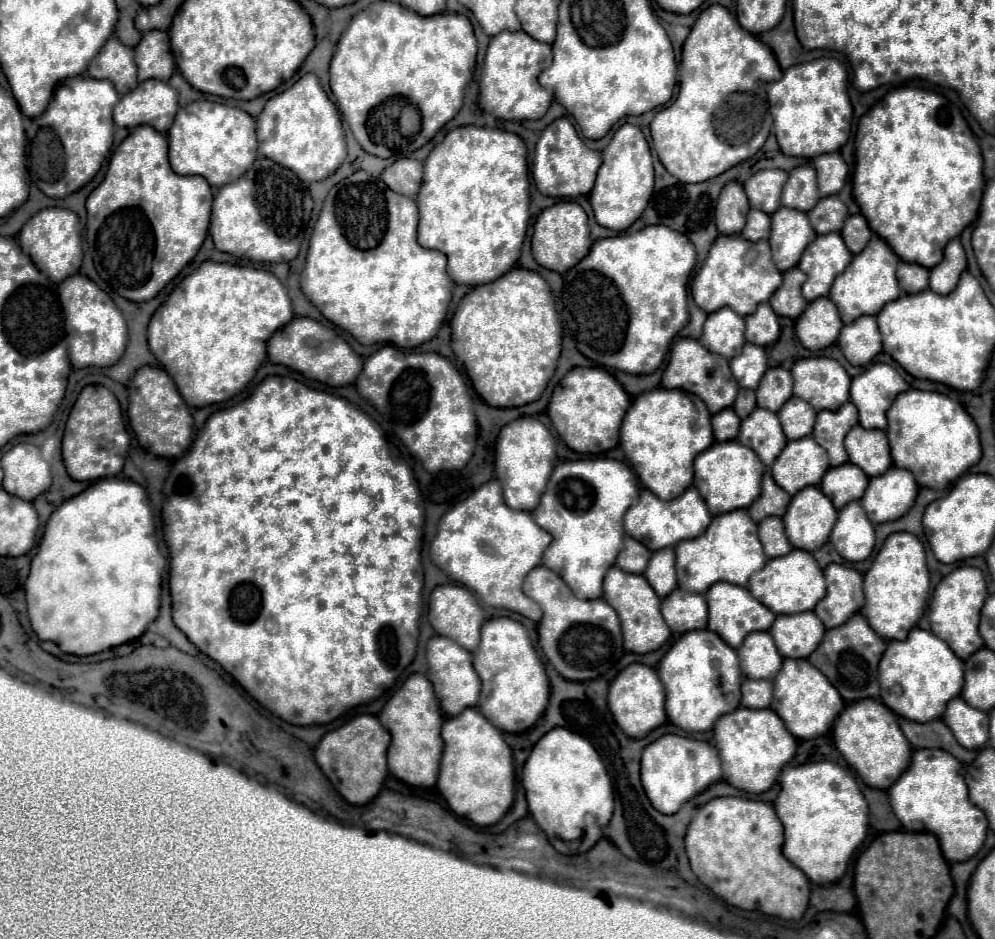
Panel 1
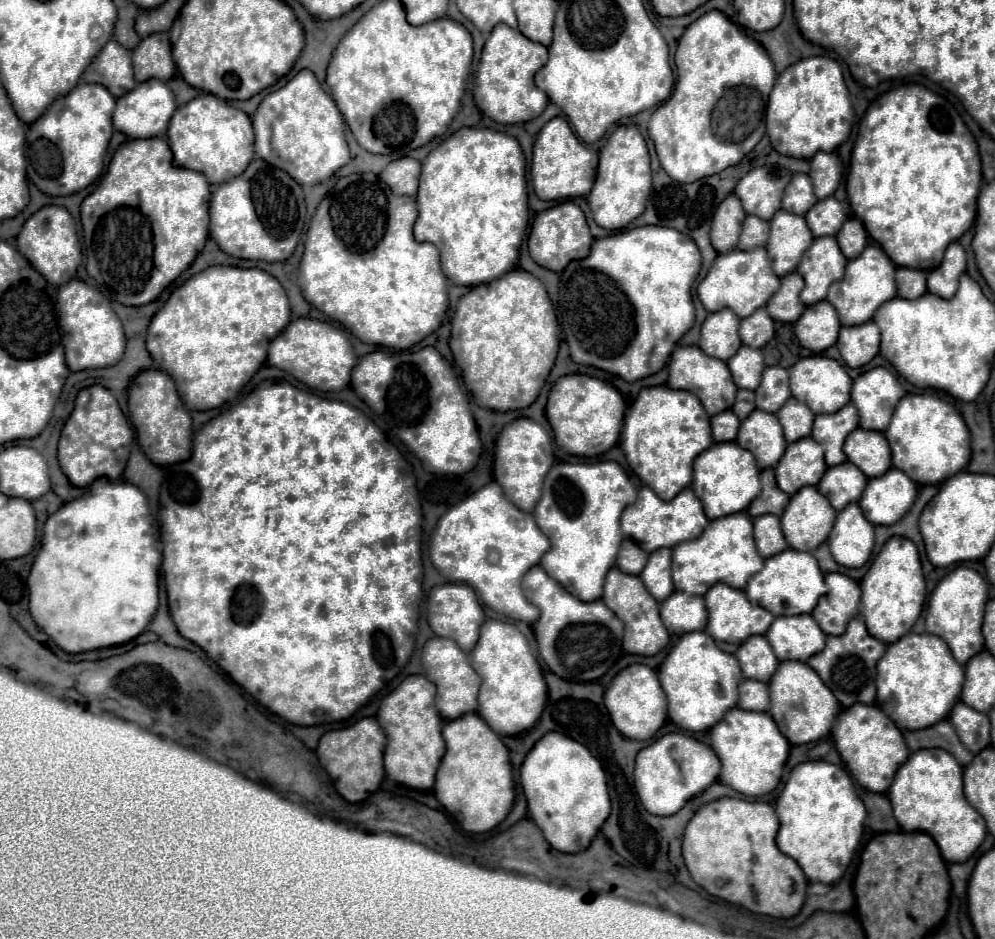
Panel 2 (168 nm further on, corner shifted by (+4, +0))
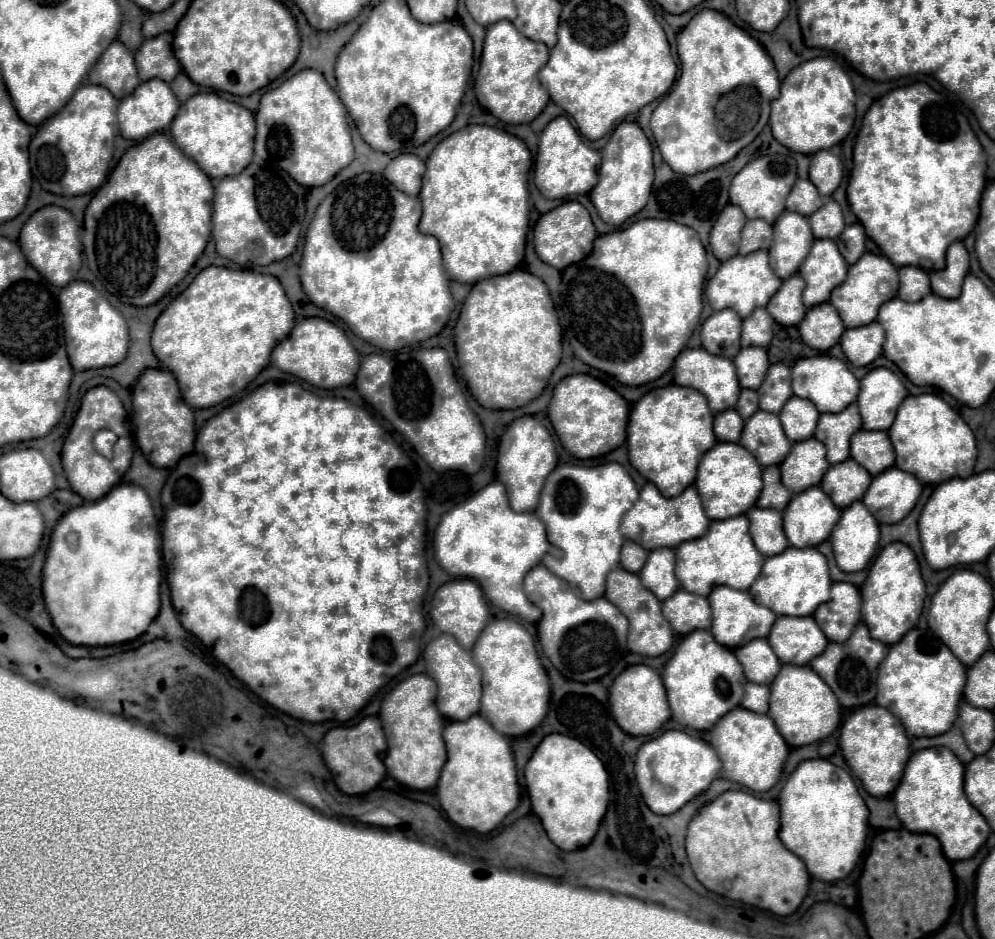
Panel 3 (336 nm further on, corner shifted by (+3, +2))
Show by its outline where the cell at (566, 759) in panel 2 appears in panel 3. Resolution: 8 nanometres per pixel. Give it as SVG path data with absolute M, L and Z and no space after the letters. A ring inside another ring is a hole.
M552 733L542 739L530 757L524 777L532 809L552 843L564 851L586 847L596 835L608 805L608 773L602 761L578 739Z

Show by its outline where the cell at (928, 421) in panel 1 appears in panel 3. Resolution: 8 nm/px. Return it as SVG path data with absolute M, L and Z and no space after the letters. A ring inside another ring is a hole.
M908 395L898 409L896 421L892 429L888 431L894 451L896 451L896 467L904 469L912 475L916 475L920 481L938 485L942 481L948 481L952 477L970 477L974 473L976 463L976 439L970 427L964 423L964 419L938 395Z

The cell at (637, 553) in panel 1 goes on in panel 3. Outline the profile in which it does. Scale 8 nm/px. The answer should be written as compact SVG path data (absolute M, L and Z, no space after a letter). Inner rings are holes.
M624 541L624 549L620 555L620 565L624 569L628 569L630 573L640 573L646 559L648 559L648 551L644 547L636 545L634 541Z

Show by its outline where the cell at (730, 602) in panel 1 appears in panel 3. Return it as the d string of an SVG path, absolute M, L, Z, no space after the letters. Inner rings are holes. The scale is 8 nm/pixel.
M718 585L710 595L708 595L710 607L712 607L712 635L720 645L724 647L738 647L742 643L748 643L754 637L768 637L768 629L776 621L776 613L772 613L768 607L756 605L752 597L744 591L734 591L726 585Z

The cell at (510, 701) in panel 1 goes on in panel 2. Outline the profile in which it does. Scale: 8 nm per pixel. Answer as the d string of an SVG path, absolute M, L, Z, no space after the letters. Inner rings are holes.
M487 619L481 627L475 651L469 653L469 661L483 679L477 713L487 721L487 725L501 735L517 735L531 729L543 713L547 685L537 659L529 651L525 635L511 623Z

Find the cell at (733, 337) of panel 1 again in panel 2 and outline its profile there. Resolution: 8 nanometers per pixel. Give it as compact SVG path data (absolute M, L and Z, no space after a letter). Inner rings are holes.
M731 309L711 313L701 327L699 347L711 357L727 361L741 347L737 331L739 331L739 317Z

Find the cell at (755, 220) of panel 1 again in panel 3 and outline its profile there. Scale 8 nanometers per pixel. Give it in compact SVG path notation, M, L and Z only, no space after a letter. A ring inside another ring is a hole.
M752 219L744 225L742 241L740 241L740 255L754 253L756 249L770 249L772 245L772 225L760 219Z

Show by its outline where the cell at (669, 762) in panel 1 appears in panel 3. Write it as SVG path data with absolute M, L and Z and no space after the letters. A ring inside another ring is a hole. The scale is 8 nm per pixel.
M666 731L638 749L634 773L644 803L658 815L672 815L710 787L720 773L720 759L706 741L684 731Z

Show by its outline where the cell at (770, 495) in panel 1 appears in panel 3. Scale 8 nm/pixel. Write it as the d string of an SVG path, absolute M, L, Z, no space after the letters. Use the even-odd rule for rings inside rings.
M776 465L764 467L764 489L762 489L756 505L784 511L790 499L792 499L792 493L788 489L784 489L784 485L780 481L780 469Z

